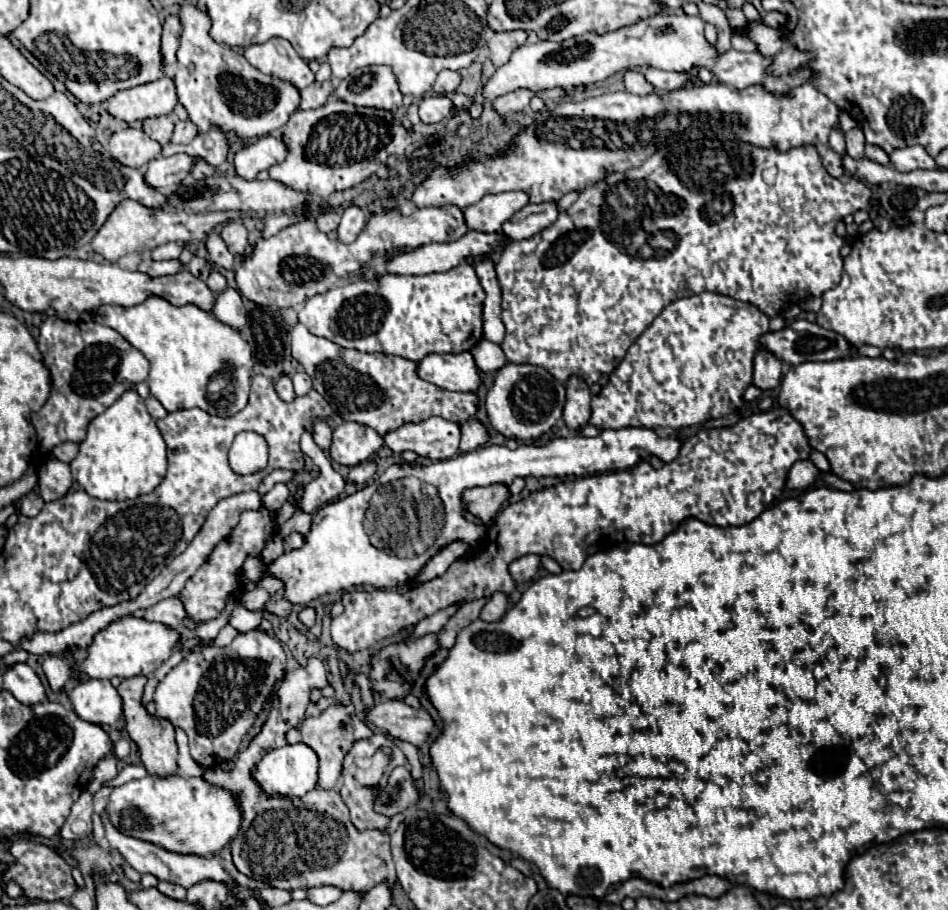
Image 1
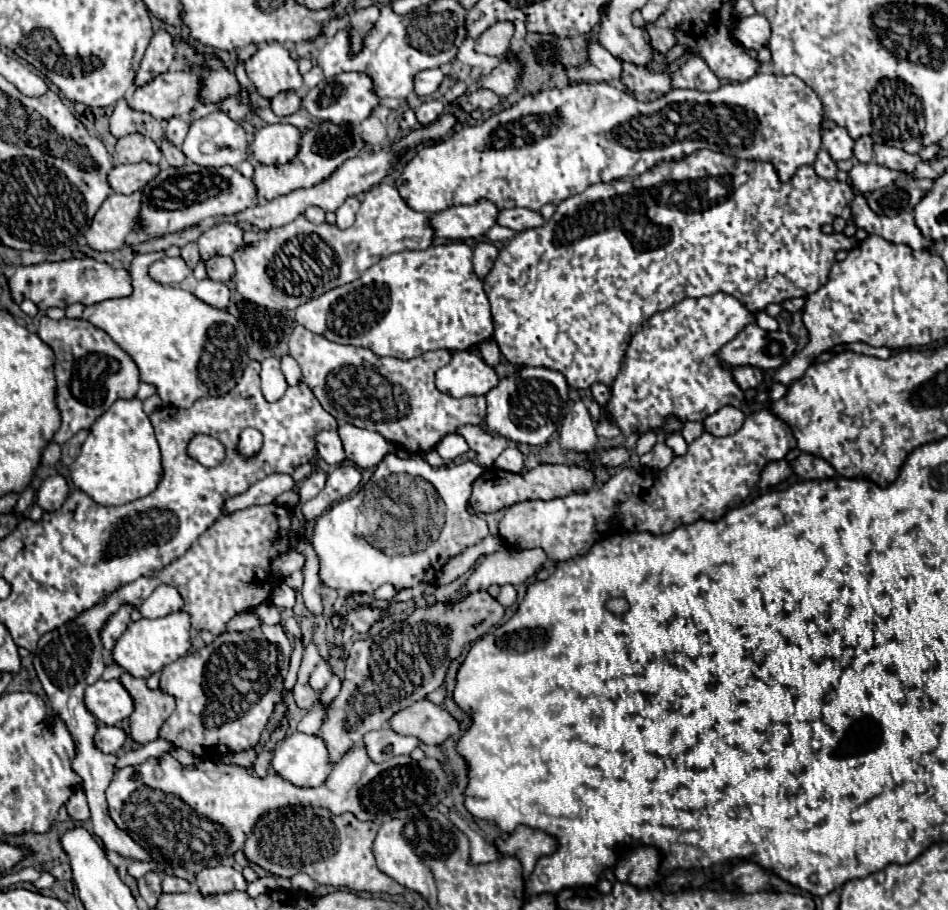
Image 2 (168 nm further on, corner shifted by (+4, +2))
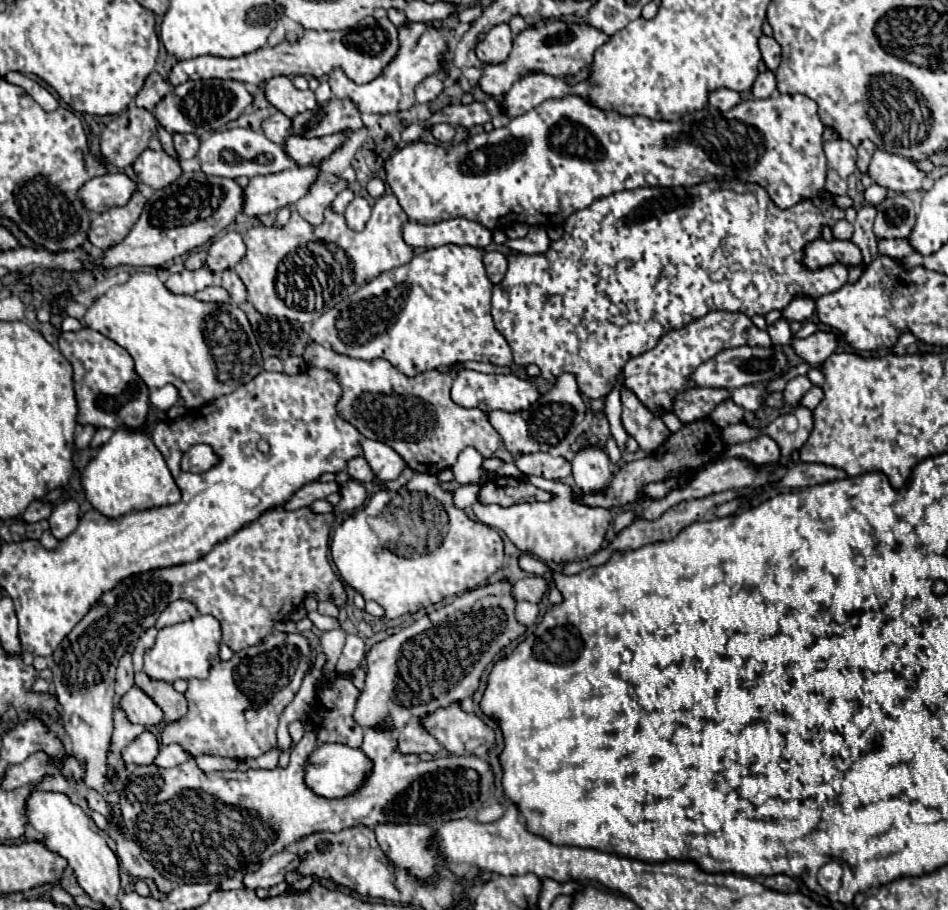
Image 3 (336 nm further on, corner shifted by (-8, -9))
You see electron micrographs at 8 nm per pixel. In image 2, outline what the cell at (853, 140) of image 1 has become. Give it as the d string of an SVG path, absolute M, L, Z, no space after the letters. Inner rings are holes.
M834 128L834 130L824 130L822 134L822 144L830 152L834 160L850 160L854 156L854 140L850 138L846 128Z

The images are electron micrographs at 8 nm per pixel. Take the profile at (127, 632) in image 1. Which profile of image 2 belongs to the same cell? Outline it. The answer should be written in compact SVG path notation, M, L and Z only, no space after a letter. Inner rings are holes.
M186 612L168 614L166 618L140 618L130 622L124 634L116 640L112 648L112 662L130 672L136 678L148 678L150 674L162 670L162 666L182 658L190 648L190 618Z

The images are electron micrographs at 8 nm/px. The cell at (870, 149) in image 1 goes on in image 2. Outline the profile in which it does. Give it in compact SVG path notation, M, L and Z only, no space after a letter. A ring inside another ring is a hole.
M858 138L854 144L854 156L858 162L872 162L874 160L874 142L872 138Z

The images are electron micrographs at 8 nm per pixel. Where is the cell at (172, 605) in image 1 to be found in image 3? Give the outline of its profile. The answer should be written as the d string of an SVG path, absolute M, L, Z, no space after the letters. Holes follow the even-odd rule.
M180 599L180 601L174 601L174 603L170 603L170 605L162 611L162 615L158 617L156 629L164 629L164 627L168 627L168 625L188 621L188 619L192 619L192 617L196 617L196 615L200 615L200 613L198 613L198 609L196 609L190 601L182 601L182 599Z

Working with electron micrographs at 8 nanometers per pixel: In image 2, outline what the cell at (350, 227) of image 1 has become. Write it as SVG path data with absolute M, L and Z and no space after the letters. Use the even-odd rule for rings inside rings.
M352 196L352 198L348 198L338 210L336 210L336 226L338 228L350 228L352 224L354 224L354 218L356 218L356 212L358 212L358 208L360 208L360 202Z

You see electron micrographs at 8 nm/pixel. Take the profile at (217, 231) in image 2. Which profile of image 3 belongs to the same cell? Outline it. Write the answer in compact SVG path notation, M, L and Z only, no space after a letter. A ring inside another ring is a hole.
M228 231L226 235L222 235L220 239L214 239L210 249L208 249L208 259L206 265L214 271L214 273L222 273L224 269L230 269L232 263L228 257L238 257L244 255L244 241L240 237L240 233L236 231Z

